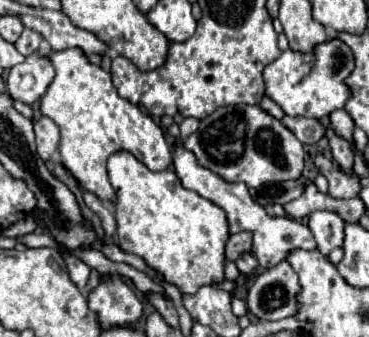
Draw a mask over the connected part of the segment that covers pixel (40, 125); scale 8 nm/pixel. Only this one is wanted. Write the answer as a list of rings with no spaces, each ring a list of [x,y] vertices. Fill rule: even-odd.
[[[41,118],[35,122],[35,138],[37,152],[43,160],[49,160],[59,146],[59,126],[51,118]]]

